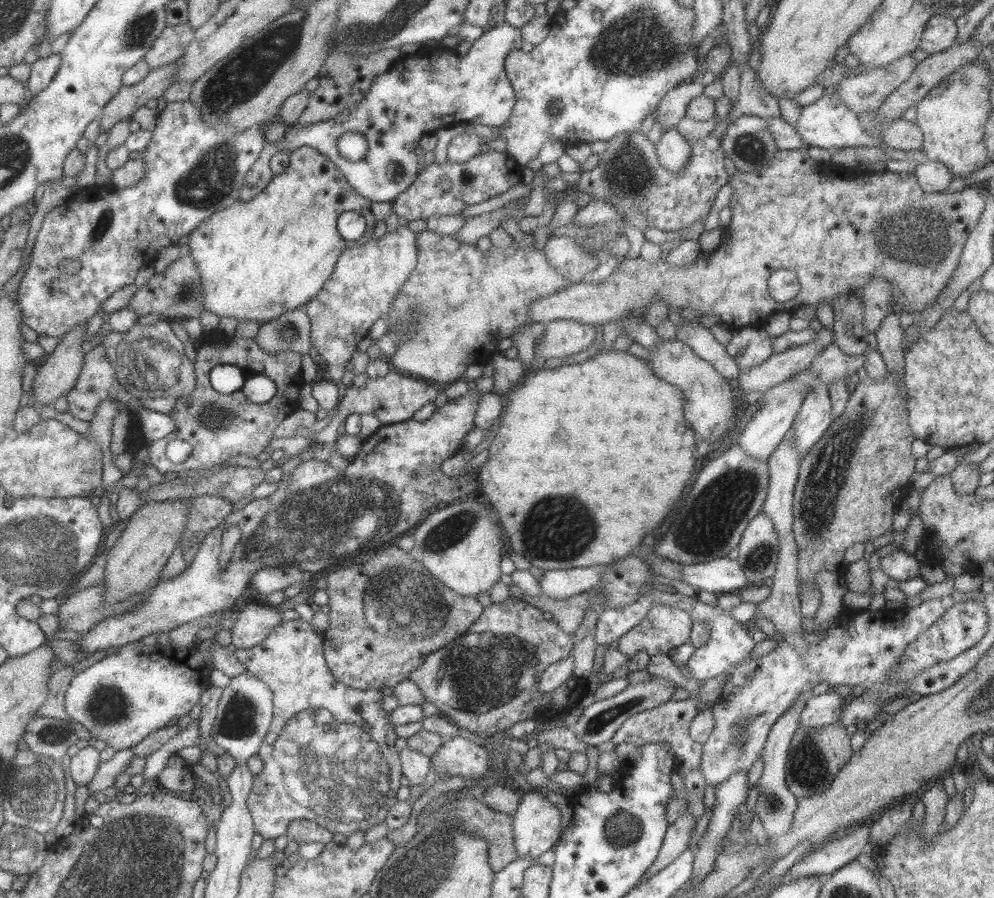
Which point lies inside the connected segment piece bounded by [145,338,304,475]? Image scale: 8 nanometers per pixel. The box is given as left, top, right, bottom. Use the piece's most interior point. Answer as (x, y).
(216, 426)

